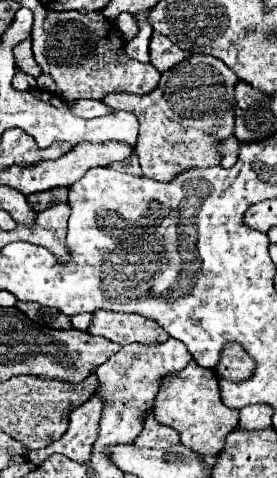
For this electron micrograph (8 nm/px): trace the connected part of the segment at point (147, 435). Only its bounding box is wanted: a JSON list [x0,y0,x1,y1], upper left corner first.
[136,408,180,448]

